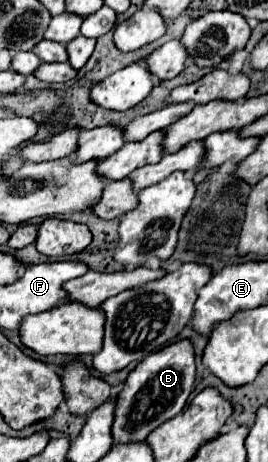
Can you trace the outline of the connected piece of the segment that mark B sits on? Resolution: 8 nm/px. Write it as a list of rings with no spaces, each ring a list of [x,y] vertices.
[[[187,339],[175,341],[151,355],[147,355],[125,379],[123,389],[117,397],[115,419],[111,427],[113,445],[141,443],[161,423],[169,421],[185,407],[189,393],[195,383],[195,355]]]

